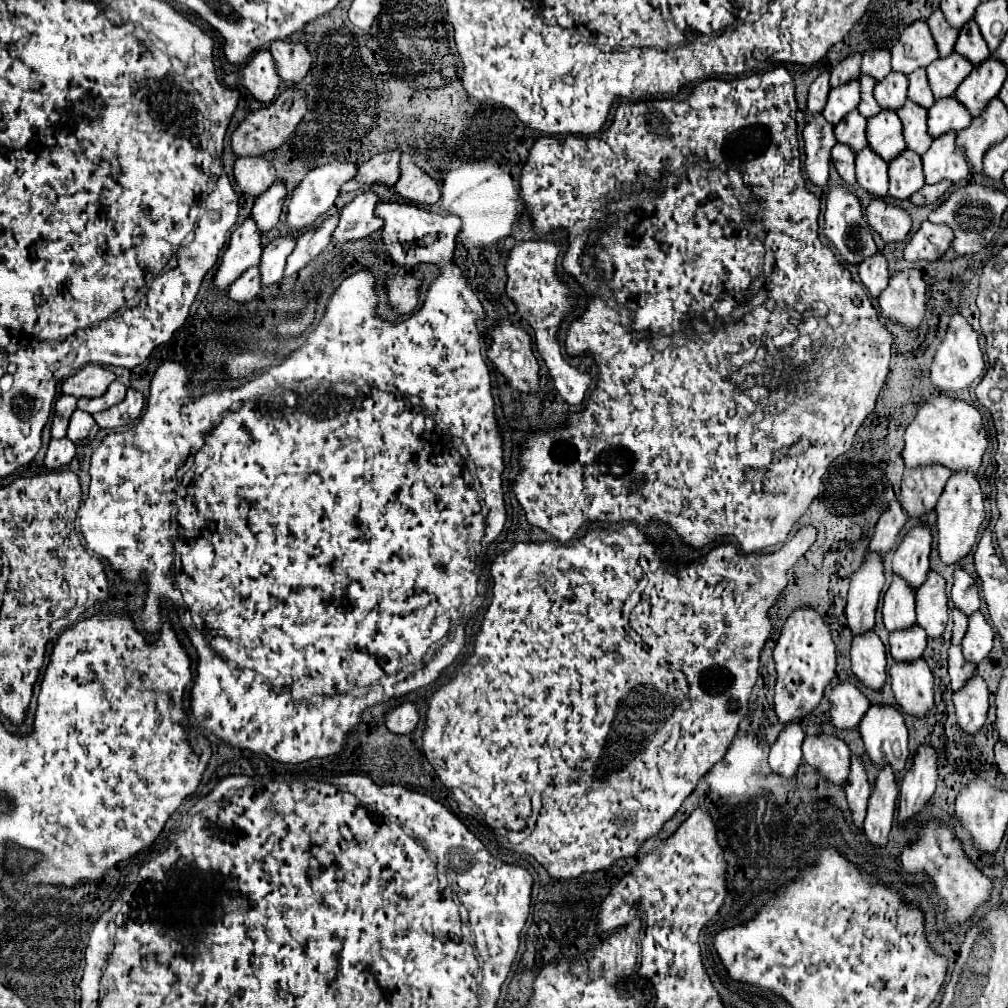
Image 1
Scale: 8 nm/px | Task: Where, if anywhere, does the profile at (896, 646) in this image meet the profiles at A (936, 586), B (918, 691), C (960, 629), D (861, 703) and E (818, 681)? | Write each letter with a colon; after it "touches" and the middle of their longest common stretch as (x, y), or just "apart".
A: touches (923, 630)
B: touches (908, 662)
C: apart
D: apart
E: apart

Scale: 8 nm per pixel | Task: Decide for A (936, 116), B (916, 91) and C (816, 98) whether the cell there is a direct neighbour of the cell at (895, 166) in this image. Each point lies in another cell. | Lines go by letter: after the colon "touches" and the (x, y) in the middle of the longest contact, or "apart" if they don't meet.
A: apart
B: apart
C: apart

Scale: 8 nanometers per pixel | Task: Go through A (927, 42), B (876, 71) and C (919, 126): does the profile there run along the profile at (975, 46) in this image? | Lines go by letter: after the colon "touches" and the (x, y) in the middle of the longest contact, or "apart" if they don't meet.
A: apart
B: apart
C: apart

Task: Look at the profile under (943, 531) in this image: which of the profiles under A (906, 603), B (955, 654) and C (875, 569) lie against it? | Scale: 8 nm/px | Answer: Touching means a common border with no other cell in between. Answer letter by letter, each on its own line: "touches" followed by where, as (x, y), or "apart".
A: apart
B: apart
C: apart

